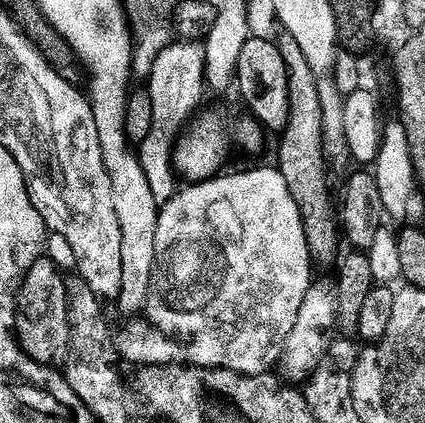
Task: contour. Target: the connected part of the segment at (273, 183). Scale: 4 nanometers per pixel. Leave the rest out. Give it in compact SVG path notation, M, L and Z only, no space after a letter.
M276 166L257 167L254 171L237 171L234 175L218 174L212 179L200 183L185 185L175 195L160 204L158 223L155 225L155 257L153 267L152 303L147 319L157 331L168 335L178 343L189 346L189 355L194 364L202 368L221 368L233 370L235 373L247 375L263 375L274 370L276 363L282 362L289 346L289 338L294 338L299 321L300 309L303 306L307 291L314 283L315 264L309 257L307 233L303 225L303 217L299 213L299 205L295 205L295 197L291 197L291 189L287 189L287 181L283 181L283 173Z

